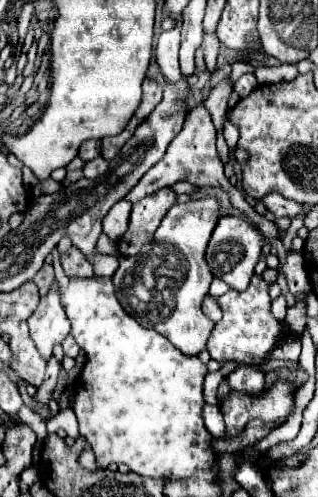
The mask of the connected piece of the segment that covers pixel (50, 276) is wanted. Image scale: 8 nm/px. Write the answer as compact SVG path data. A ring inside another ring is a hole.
M45 263L33 278L33 281L39 288L40 297L43 297L45 294L47 294L51 284L54 282L54 279L55 272L53 265Z

